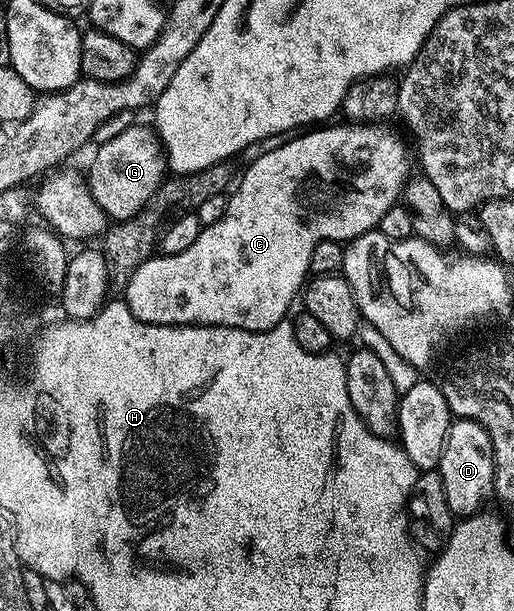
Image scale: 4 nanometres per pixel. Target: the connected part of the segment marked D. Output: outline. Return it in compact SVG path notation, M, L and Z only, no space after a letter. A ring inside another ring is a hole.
M452 419L437 470L445 486L449 510L459 518L474 516L486 505L483 503L486 502L487 495L492 495L495 486L493 442L489 442L487 431L476 420Z

